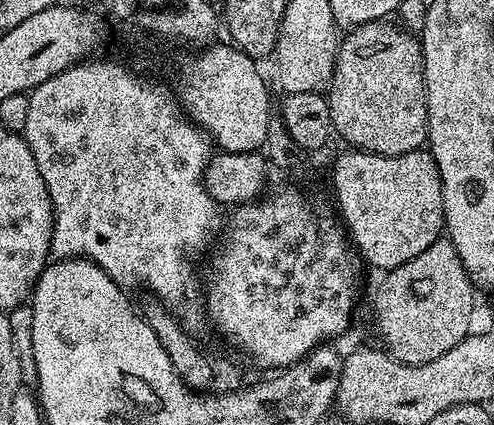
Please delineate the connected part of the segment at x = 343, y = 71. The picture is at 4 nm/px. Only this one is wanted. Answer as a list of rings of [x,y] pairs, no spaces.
[[[379,20],[376,22],[366,22],[363,26],[353,27],[350,34],[341,39],[338,43],[338,55],[335,58],[334,75],[328,87],[328,101],[330,103],[330,124],[335,135],[338,134],[347,143],[347,147],[356,150],[365,150],[368,154],[379,154],[380,156],[400,156],[404,152],[421,150],[427,145],[428,131],[428,108],[426,107],[426,69],[422,63],[422,44],[421,41],[411,31],[395,24],[390,20]]]

